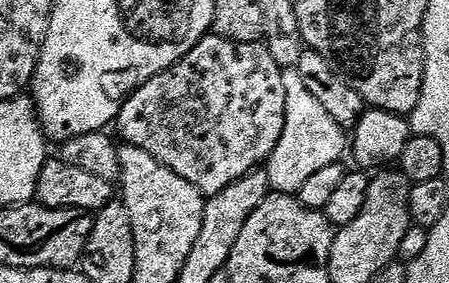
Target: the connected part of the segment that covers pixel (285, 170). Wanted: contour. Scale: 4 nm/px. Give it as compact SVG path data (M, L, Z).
M297 69L283 70L286 112L284 113L284 133L276 149L266 160L264 169L268 173L271 188L278 193L297 193L300 185L308 181L320 169L339 162L348 151L348 135L343 127L336 125L325 111L324 105L312 97L312 92L304 86Z

